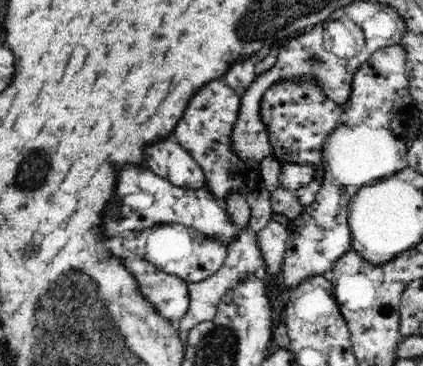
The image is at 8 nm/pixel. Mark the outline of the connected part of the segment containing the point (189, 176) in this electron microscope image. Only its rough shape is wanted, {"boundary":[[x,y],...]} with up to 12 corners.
{"boundary":[[173,135],[147,147],[150,169],[179,188],[205,187],[205,173]]}

